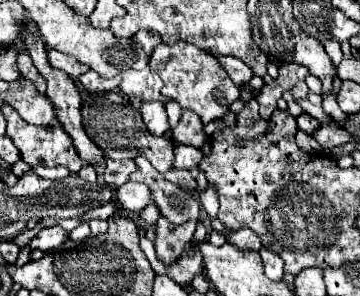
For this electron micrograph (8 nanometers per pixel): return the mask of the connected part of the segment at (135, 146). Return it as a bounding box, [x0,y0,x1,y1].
[82,92,174,172]

